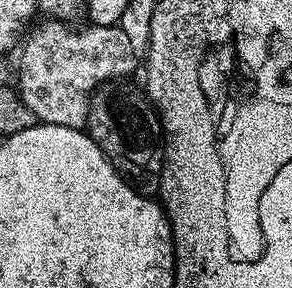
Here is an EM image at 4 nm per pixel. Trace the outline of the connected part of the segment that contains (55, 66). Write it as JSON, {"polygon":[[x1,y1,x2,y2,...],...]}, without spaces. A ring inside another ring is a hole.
{"polygon":[[47,19,33,33,31,31,22,42,17,91,25,105,42,124,82,130,88,124,89,103,93,93,104,84,125,79,137,65,138,56,118,24,86,26,72,27,64,21]]}

